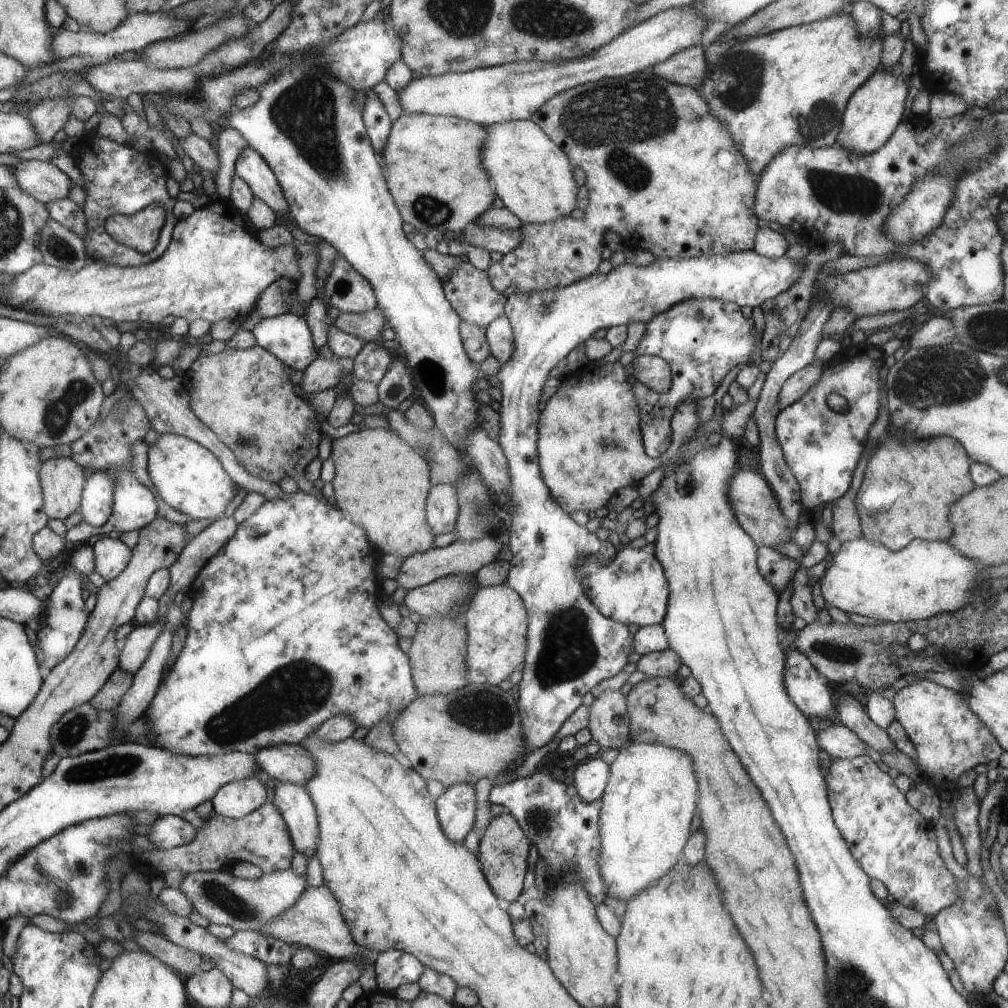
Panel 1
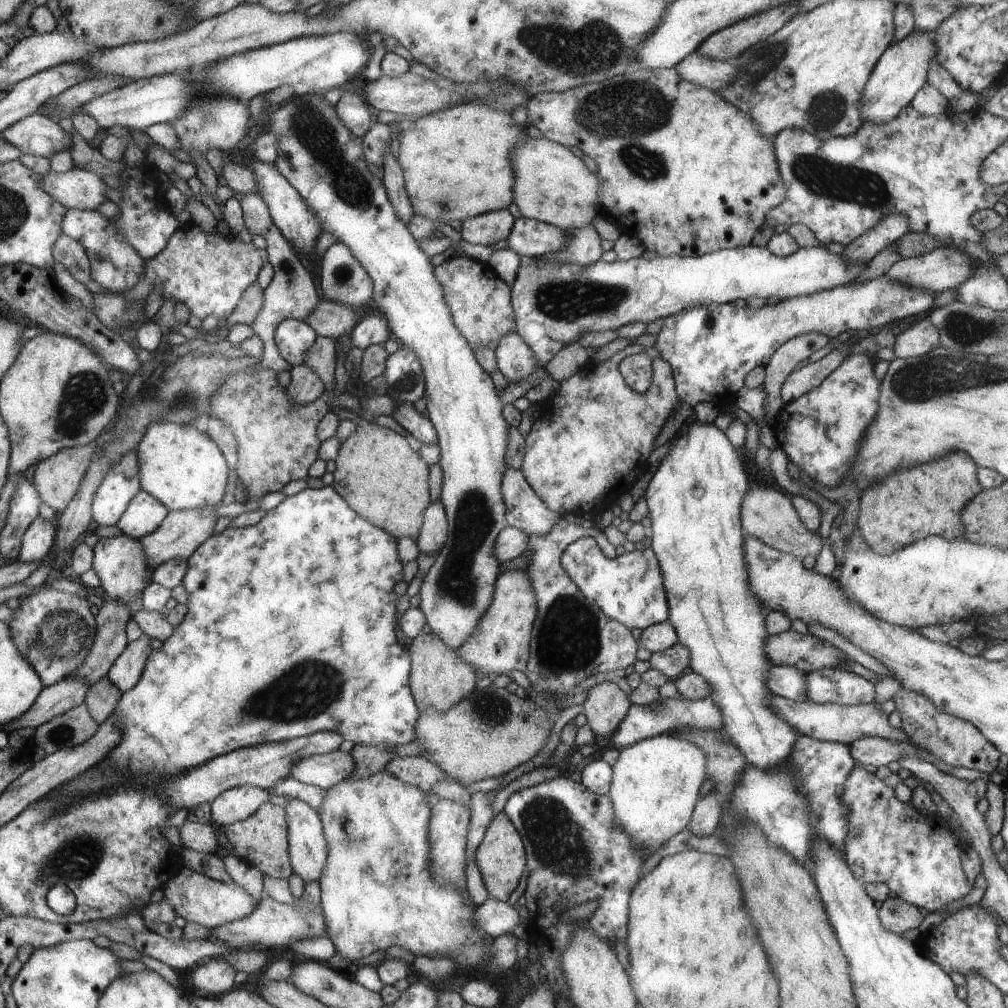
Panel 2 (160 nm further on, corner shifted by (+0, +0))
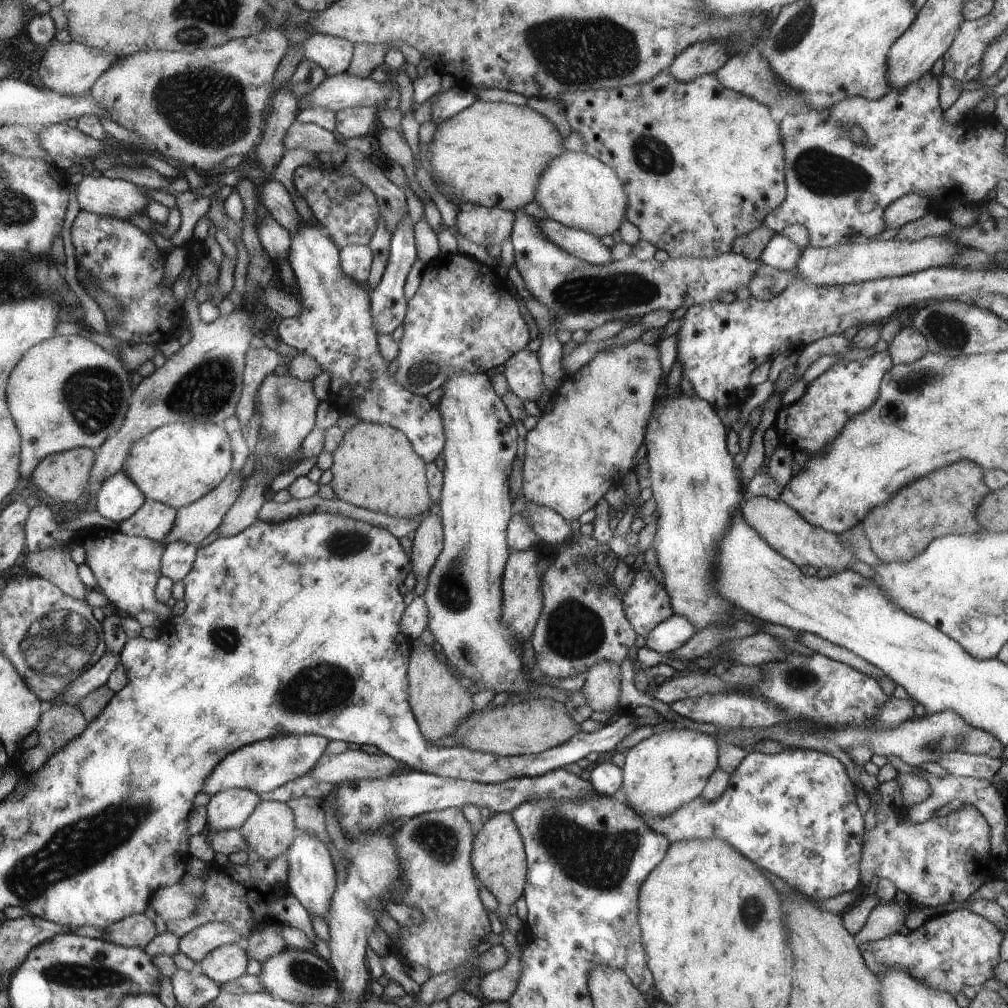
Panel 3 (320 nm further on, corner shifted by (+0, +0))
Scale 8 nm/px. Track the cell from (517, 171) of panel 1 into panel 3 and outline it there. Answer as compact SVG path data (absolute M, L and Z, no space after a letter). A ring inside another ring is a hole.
M567 151L544 168L536 184L534 202L538 202L549 218L564 226L580 229L602 238L614 234L628 216L628 192L615 169L588 153Z

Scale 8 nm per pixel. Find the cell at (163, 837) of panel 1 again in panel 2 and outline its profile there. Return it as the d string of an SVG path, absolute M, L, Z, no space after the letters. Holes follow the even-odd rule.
M186 820L178 829L182 846L204 854L218 855L220 845L216 837L217 827L212 822L200 824Z

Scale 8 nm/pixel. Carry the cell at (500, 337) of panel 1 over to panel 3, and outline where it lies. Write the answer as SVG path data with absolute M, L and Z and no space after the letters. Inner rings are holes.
M528 346L511 356L505 367L503 375L506 377L509 390L522 402L536 402L542 396L543 369L534 346Z

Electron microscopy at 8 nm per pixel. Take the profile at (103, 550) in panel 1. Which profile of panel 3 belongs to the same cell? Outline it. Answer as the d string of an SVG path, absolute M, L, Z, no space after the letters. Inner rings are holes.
M103 527L91 532L84 539L70 534L65 548L85 548L85 563L91 568L100 592L108 598L115 611L128 612L134 617L143 612L154 613L164 625L172 618L172 608L165 605L155 592L158 580L162 578L164 544L146 537L127 535L120 530Z

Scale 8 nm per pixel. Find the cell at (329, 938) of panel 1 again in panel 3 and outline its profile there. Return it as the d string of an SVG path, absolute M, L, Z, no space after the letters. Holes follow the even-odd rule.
M206 923L187 932L179 942L179 951L192 958L197 964L210 951L222 945L244 943L243 935L228 925Z

